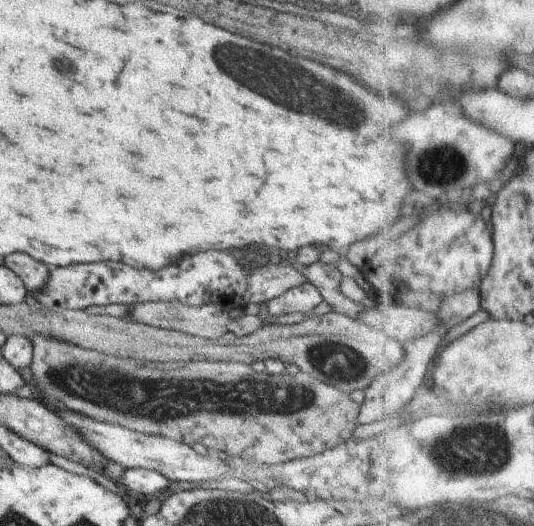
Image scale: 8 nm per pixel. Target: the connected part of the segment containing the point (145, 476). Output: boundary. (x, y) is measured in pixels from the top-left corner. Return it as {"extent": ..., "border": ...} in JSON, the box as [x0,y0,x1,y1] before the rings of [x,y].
{"extent":[119,468,169,502],"border":[[[127,468],[123,470],[119,481],[131,502],[154,495],[169,486],[167,479],[160,473],[145,468]]]}

